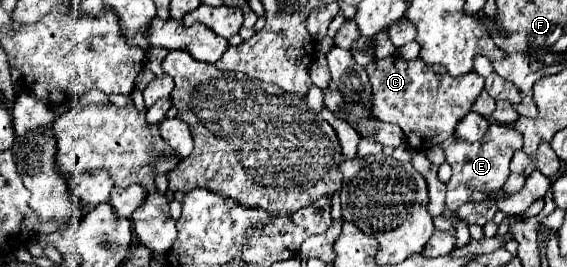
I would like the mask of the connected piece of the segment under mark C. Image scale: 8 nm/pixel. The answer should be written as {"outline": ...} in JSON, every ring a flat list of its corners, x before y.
{"outline":[[398,54,386,56,382,60,372,60,366,66,366,72,368,72,370,86,372,86,372,114,382,122,398,124,406,136,406,144,412,150,428,150,436,144,442,144,448,136,452,136,456,130,456,124,472,110,474,100,484,90,484,78,476,72,470,72,460,78,452,78,446,74,444,66,440,64,428,66,420,58,402,60]]}

